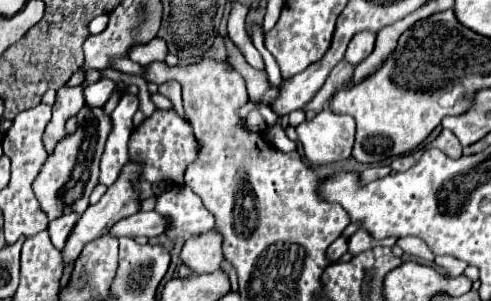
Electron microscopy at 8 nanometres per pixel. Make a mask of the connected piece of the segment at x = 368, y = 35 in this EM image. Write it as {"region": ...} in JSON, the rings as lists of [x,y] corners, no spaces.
{"region":[[[360,31],[360,33],[356,33],[352,37],[352,41],[348,43],[344,59],[350,65],[358,65],[360,61],[364,61],[364,57],[368,57],[372,53],[374,41],[376,41],[376,33],[372,33],[372,31]]]}

